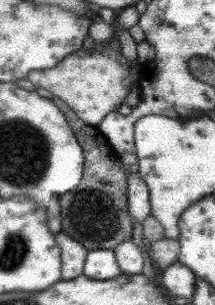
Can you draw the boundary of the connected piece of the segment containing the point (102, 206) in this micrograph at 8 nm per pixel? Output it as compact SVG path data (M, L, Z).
M53 99L57 110L64 115L67 125L71 128L77 143L81 146L83 176L74 188L75 191L61 196L61 232L67 233L73 241L81 243L85 249L109 249L131 238L133 229L129 207L127 207L126 171L121 167L118 155L111 149L107 139L91 127L83 123L63 103L62 99Z

